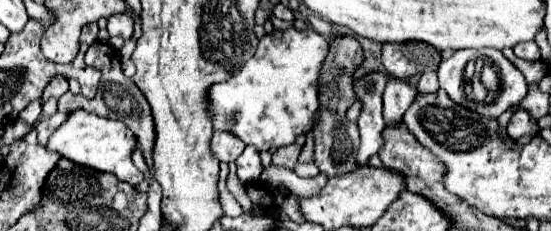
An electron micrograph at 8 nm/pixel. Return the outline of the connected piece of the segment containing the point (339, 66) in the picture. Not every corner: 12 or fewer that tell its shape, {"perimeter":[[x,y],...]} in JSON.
{"perimeter":[[354,37],[330,43],[320,73],[314,163],[334,177],[358,169]]}

